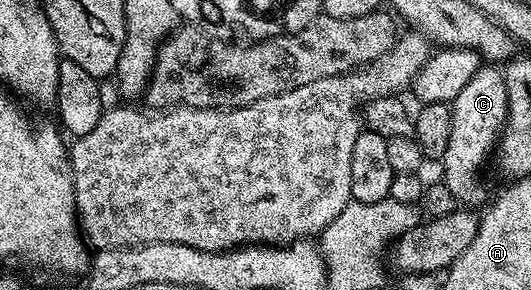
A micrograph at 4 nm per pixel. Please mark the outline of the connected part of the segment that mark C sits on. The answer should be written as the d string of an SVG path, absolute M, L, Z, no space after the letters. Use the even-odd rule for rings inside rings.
M482 64L478 72L474 72L466 83L466 88L458 92L458 96L450 103L452 120L450 122L450 145L442 159L444 174L442 180L450 192L454 192L457 203L468 208L479 207L479 202L487 203L488 194L480 183L479 170L484 161L489 161L490 155L496 149L508 115L508 97L504 83L504 71L496 64Z

